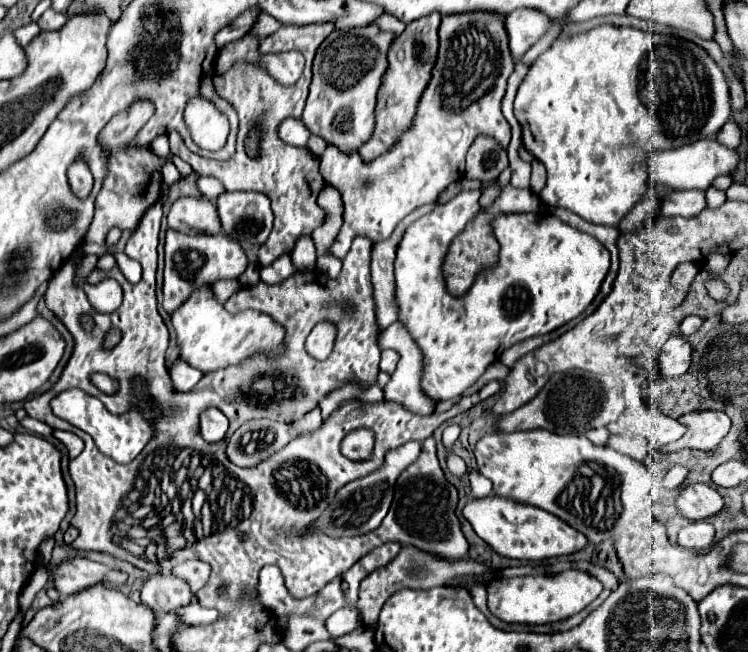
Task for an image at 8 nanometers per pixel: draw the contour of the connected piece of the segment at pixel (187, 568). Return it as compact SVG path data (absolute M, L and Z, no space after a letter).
M188 560L188 562L174 566L172 574L178 578L184 578L186 584L190 584L190 592L196 594L206 584L208 574L210 574L210 566L204 562L198 562L198 560Z

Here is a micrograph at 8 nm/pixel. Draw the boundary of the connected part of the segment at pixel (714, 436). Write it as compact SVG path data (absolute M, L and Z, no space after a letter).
M692 412L678 418L686 426L686 434L674 444L664 446L664 452L676 452L682 448L714 450L730 430L730 418L724 412Z

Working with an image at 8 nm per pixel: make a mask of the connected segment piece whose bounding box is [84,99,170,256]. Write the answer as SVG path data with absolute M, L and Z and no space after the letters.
M136 100L130 110L120 112L100 134L100 146L108 152L108 174L95 200L94 222L86 234L86 254L104 254L104 238L110 228L130 230L138 226L138 220L146 210L158 202L162 190L162 164L170 162L170 156L156 156L150 146L132 146L130 142L154 114L154 106L149 100Z

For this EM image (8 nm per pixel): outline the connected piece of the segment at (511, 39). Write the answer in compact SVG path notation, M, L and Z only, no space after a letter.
M520 8L518 12L510 12L506 16L508 44L514 60L520 60L528 52L528 48L546 32L548 24L548 16L530 8Z

